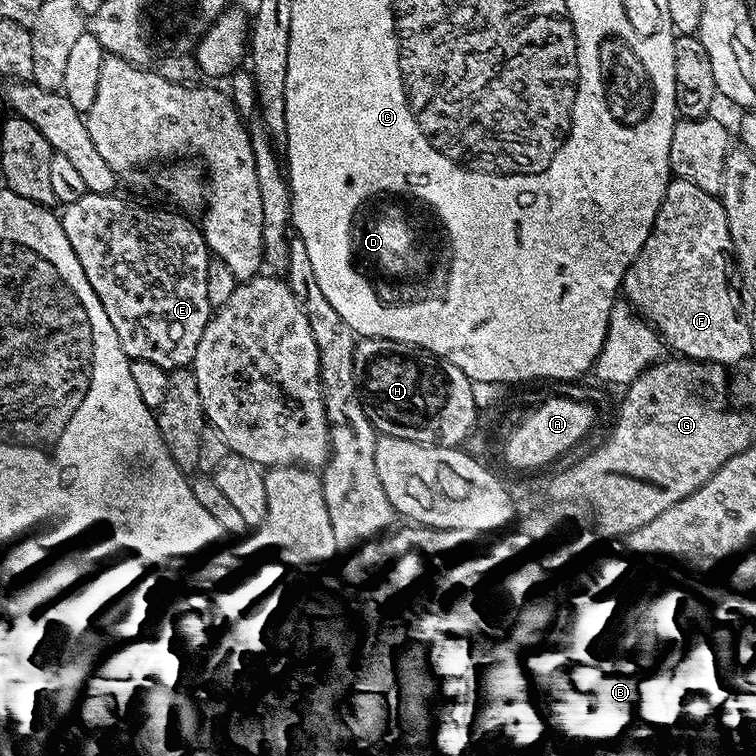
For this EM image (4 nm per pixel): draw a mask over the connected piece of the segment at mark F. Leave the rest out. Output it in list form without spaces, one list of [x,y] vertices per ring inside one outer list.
[[[672,178],[646,242],[626,270],[622,296],[660,333],[665,345],[676,351],[673,353],[721,366],[740,364],[751,354],[754,337],[750,334],[740,293],[734,287],[737,272],[723,203],[713,193],[702,190],[702,186],[694,186],[694,182]]]

